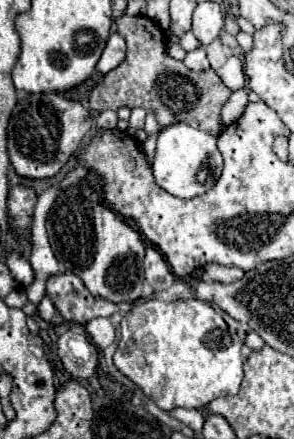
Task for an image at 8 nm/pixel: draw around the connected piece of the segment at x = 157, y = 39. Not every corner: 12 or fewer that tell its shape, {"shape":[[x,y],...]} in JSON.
{"shape":[[121,16],[125,60],[91,110],[141,106],[161,128],[221,126],[231,90],[167,54],[147,16]]}

